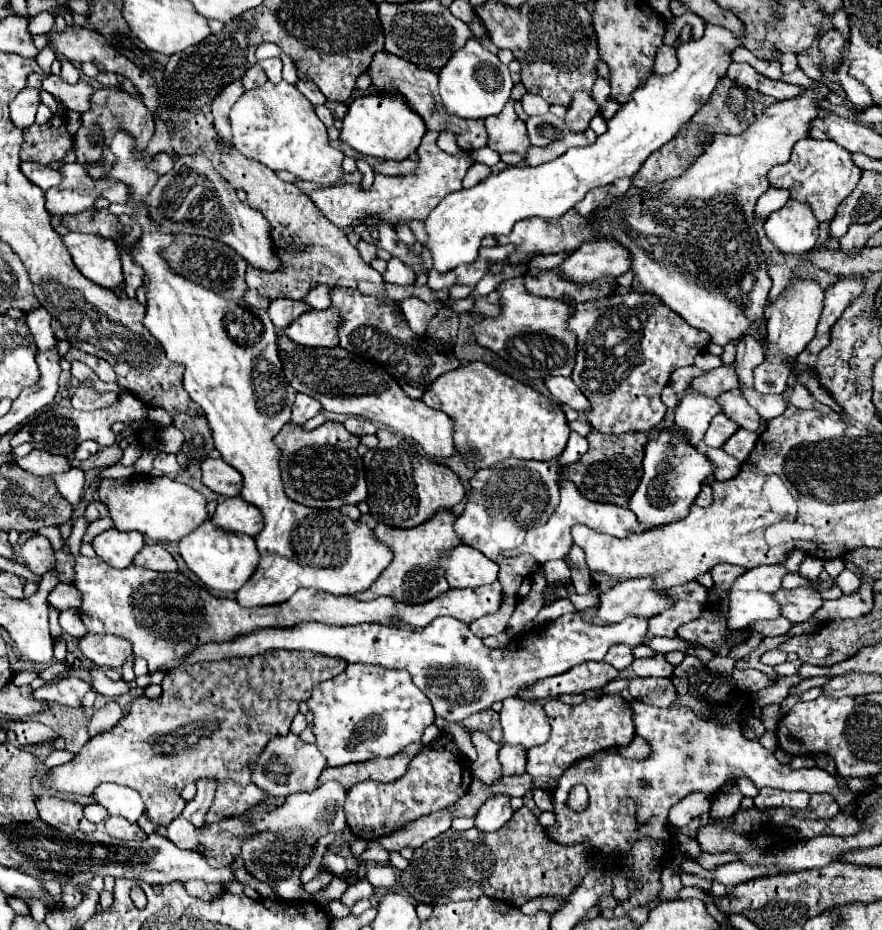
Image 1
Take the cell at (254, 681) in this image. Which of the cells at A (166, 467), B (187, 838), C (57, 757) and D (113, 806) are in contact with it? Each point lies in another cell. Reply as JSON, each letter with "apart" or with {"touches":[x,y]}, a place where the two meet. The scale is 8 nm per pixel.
{"A":"apart","B":{"touches":[171,821]},"C":{"touches":[65,763]},"D":{"touches":[127,787]}}

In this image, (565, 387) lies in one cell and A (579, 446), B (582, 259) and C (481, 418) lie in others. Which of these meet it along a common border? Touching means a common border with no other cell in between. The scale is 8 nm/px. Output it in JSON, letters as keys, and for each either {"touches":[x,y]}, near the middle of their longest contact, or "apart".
{"A":"apart","B":"apart","C":{"touches":[558,402]}}

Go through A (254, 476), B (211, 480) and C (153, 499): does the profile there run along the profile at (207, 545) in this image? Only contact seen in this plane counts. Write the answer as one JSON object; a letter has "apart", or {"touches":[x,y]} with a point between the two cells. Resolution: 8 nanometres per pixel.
{"A":{"touches":[255,568]},"B":"apart","C":{"touches":[192,530]}}

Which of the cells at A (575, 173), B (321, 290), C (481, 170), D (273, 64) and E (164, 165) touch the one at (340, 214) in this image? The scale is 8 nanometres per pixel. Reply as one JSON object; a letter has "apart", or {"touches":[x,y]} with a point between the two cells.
{"A":{"touches":[440,201]},"B":"apart","C":{"touches":[465,175]},"D":"apart","E":"apart"}

